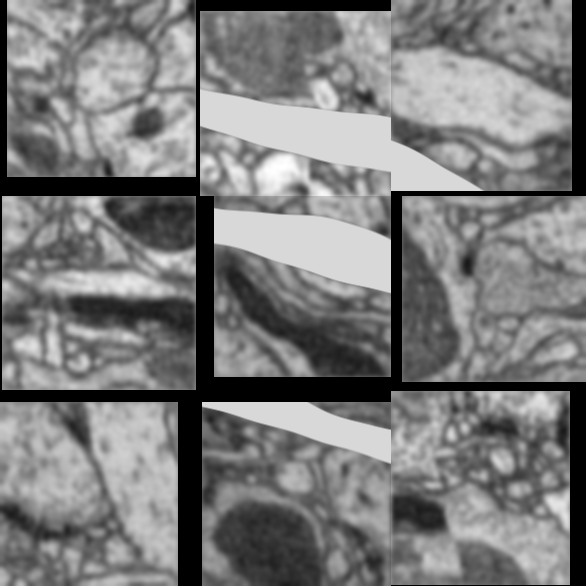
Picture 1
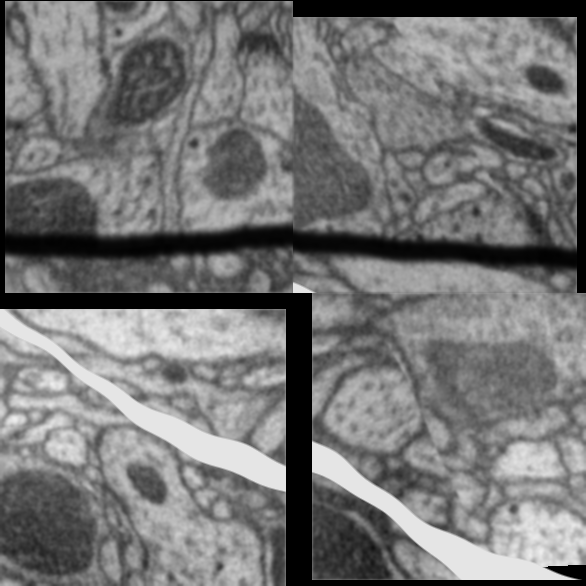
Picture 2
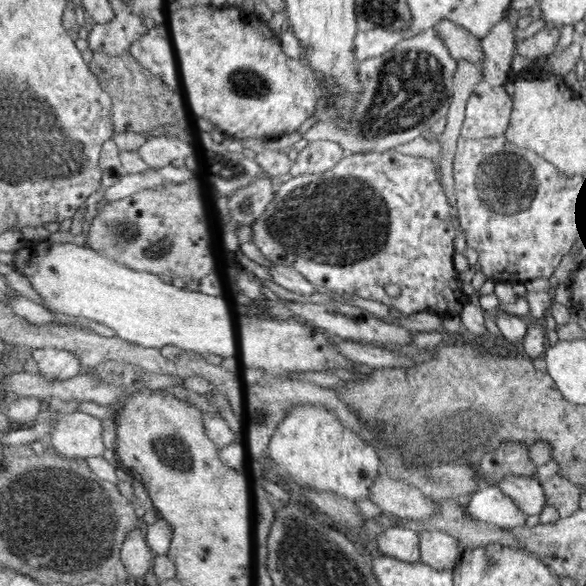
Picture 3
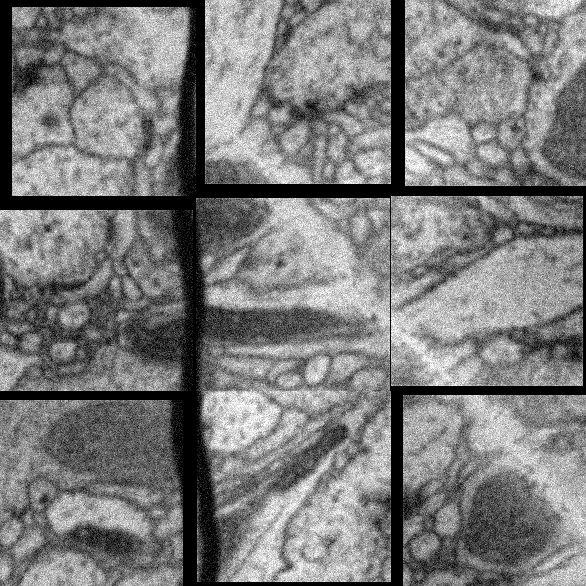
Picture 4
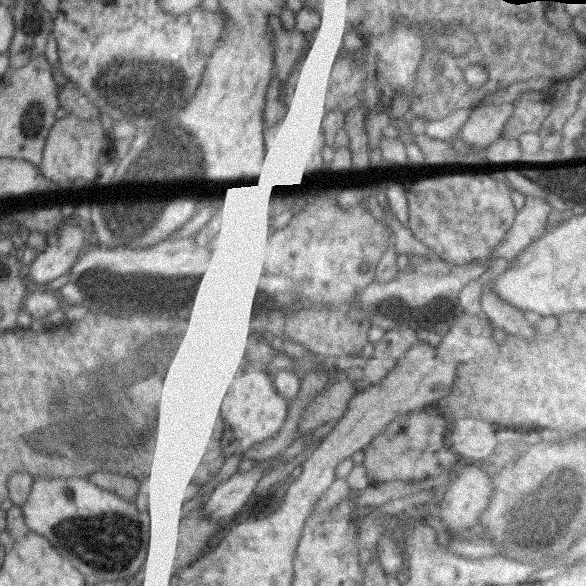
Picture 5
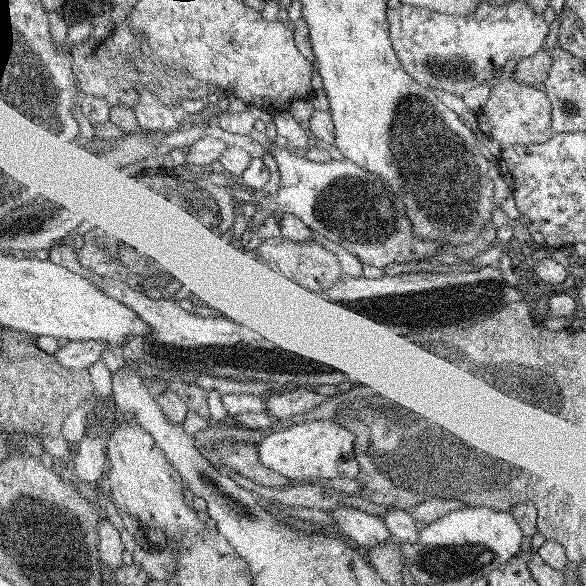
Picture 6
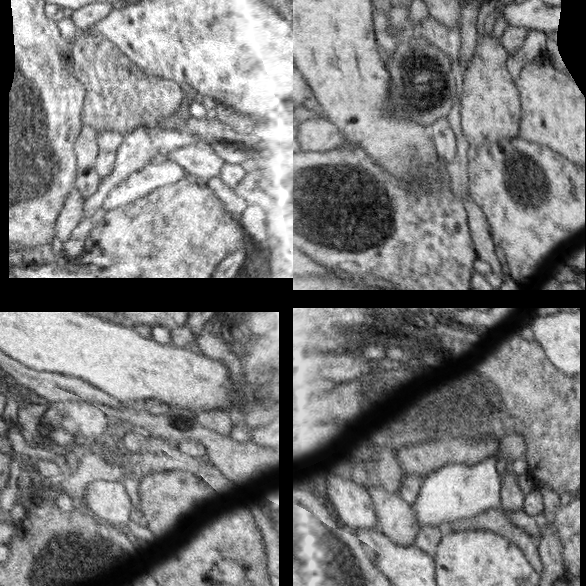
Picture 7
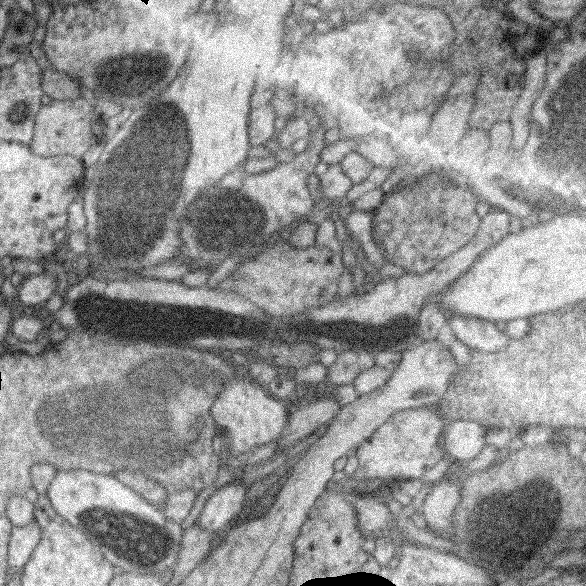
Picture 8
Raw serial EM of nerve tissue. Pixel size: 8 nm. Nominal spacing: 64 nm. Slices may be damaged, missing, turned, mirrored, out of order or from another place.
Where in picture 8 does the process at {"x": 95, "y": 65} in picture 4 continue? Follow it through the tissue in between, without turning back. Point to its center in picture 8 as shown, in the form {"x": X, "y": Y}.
{"x": 58, "y": 88}

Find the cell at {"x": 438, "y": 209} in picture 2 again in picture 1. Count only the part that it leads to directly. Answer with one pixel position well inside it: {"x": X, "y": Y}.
{"x": 566, "y": 351}

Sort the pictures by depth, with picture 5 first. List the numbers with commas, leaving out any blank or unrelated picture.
5, 8, 6, 4, 1, 7, 2, 3

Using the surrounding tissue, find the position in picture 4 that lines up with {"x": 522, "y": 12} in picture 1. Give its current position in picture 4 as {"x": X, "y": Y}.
{"x": 443, "y": 219}

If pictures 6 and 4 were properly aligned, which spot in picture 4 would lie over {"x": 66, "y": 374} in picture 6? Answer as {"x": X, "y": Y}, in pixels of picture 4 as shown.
{"x": 503, "y": 368}

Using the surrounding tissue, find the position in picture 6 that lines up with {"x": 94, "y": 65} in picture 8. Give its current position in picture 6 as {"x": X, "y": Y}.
{"x": 491, "y": 56}

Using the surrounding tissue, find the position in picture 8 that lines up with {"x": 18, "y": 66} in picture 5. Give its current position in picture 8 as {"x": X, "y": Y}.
{"x": 7, "y": 61}

